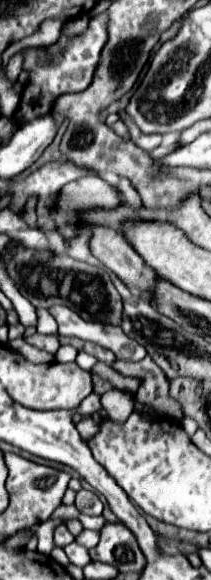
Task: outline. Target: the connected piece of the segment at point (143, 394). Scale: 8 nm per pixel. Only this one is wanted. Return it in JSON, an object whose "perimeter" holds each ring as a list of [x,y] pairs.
{"perimeter":[[[150,356],[140,362],[116,360],[114,370],[122,376],[132,376],[140,380],[136,400],[175,420],[179,421],[184,417],[180,403],[169,395],[166,374],[162,372],[162,368],[158,368],[158,364],[154,364],[154,360],[150,360]]]}

